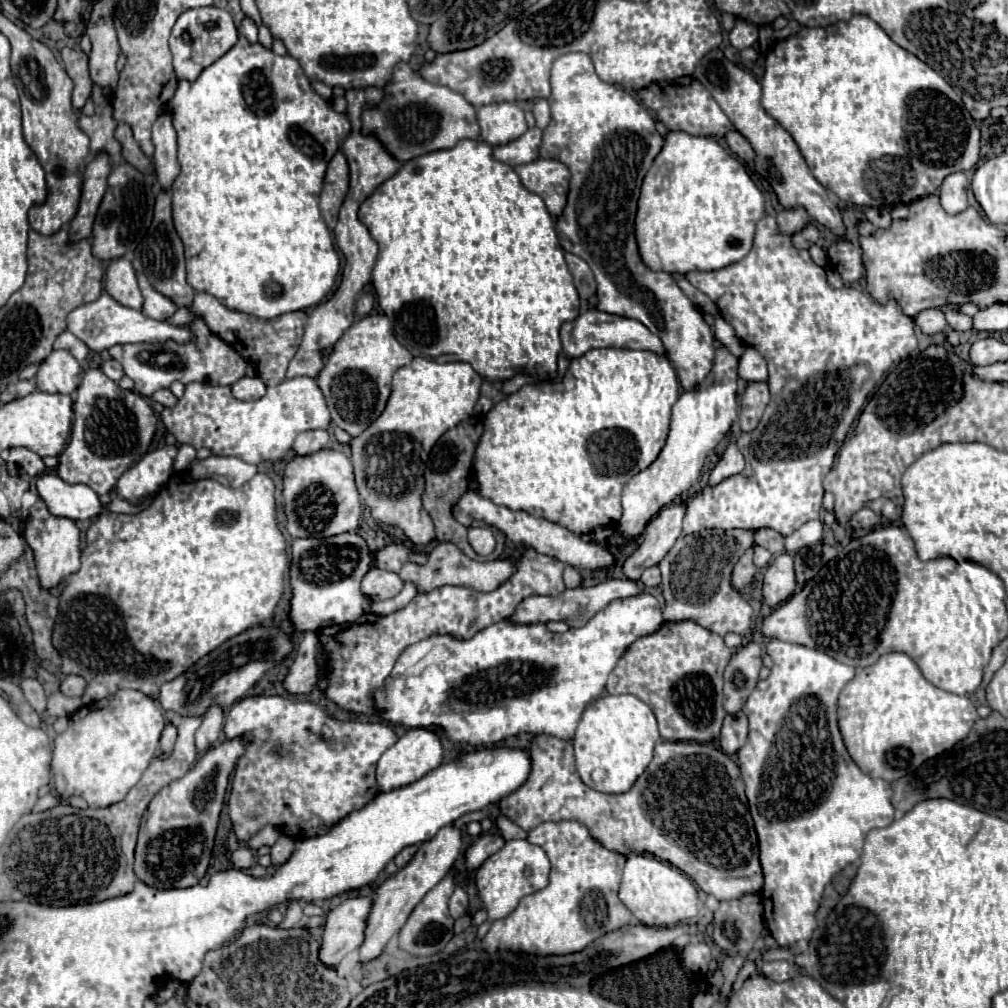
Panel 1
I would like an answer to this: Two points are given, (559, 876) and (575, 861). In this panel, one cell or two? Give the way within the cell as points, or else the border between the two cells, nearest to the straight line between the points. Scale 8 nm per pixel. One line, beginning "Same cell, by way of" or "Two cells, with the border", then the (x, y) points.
Same cell, by way of (571, 882)

